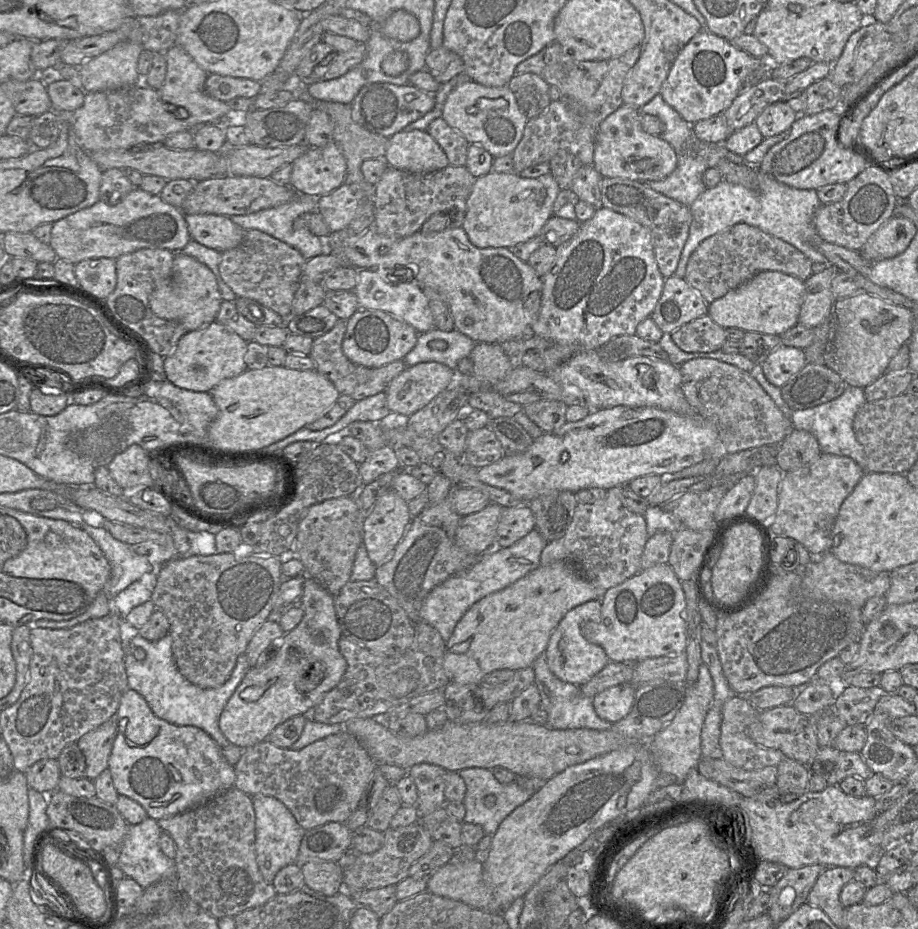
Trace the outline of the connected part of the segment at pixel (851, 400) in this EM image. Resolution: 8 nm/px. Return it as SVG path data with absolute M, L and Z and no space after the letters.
M756 364L749 374L773 399L777 407L790 418L793 428L811 432L816 437L822 453L849 457L865 471L866 457L864 449L857 441L853 430L855 415L867 402L863 388L847 385L844 392L831 401L807 409L792 410L784 401L781 394L781 388L773 385L767 380L761 364Z

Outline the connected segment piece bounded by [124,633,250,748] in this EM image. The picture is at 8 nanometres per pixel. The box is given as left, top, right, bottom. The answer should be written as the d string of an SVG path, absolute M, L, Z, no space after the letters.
M169 633L156 641L149 641L137 635L133 638L132 644L142 648L146 652L146 657L138 661L129 648L125 650L124 665L128 687L143 696L157 717L174 725L196 726L208 733L220 748L228 747L230 742L219 728L219 718L227 701L250 668L247 656L244 653L239 655L229 679L223 685L217 688L200 688L179 672L173 657Z

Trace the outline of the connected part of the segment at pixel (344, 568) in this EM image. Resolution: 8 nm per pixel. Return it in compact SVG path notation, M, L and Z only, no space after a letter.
M353 496L327 499L310 506L298 525L298 532L291 546L296 559L305 567L305 573L335 596L350 580L356 552L363 543L363 525L367 515L359 510Z

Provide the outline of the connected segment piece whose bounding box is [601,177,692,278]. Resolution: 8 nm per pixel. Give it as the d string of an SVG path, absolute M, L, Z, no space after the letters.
M607 177L601 180L601 205L647 227L659 271L665 278L674 275L689 234L692 219L690 207L654 191L642 182Z

